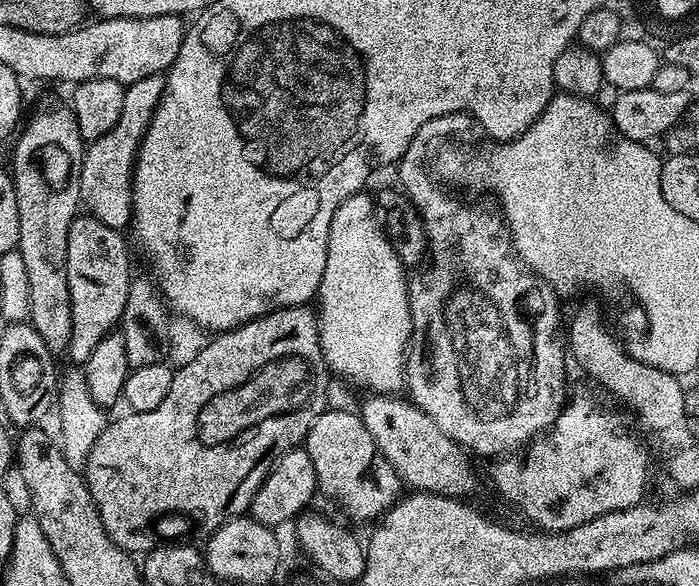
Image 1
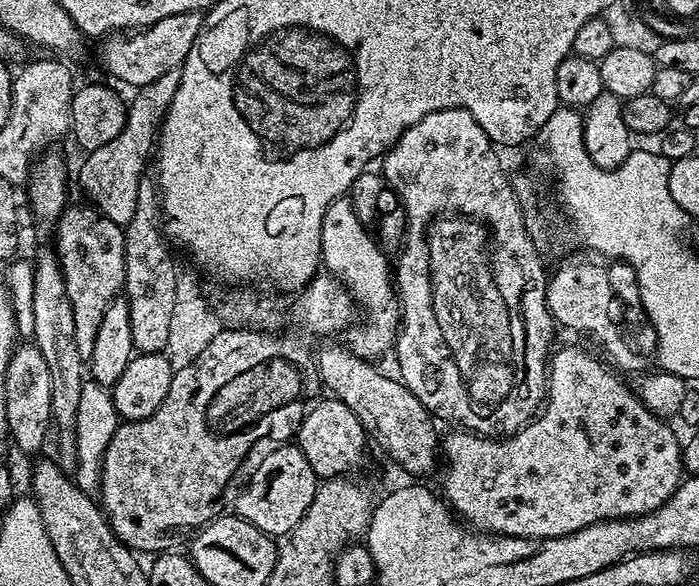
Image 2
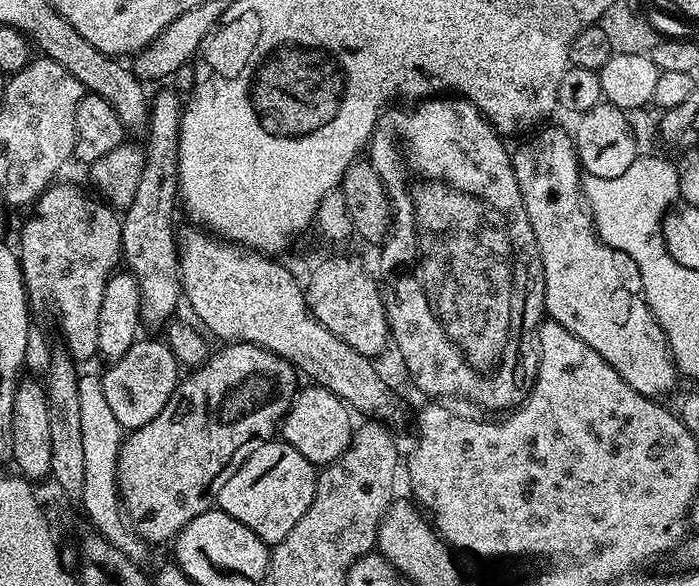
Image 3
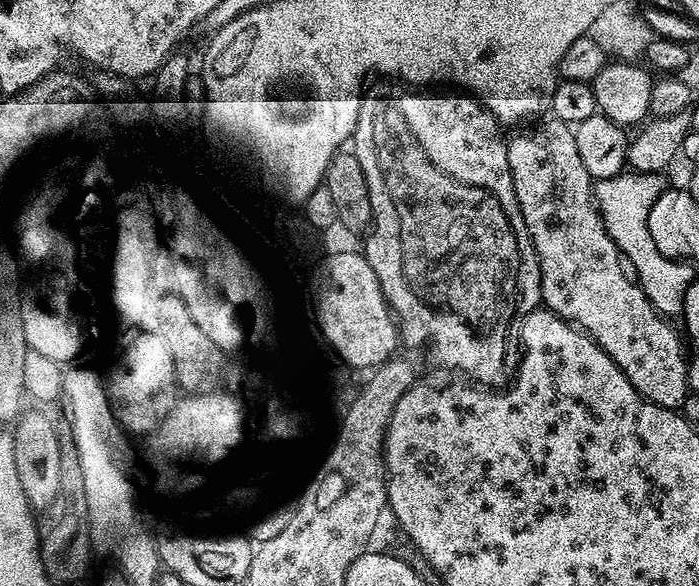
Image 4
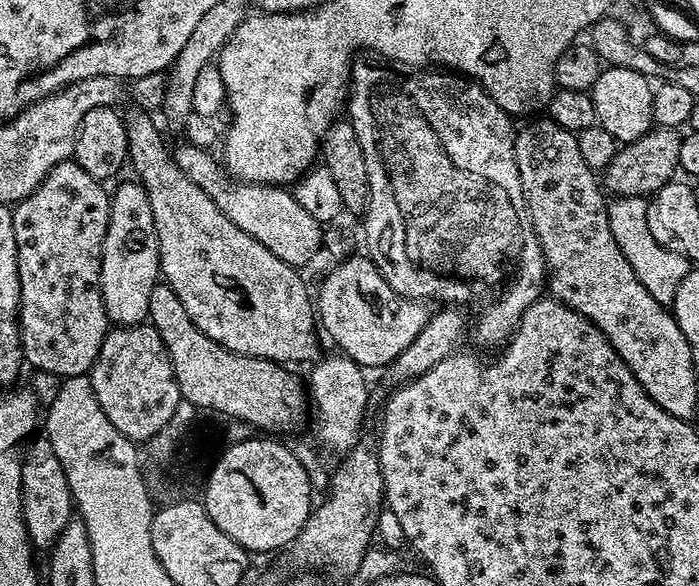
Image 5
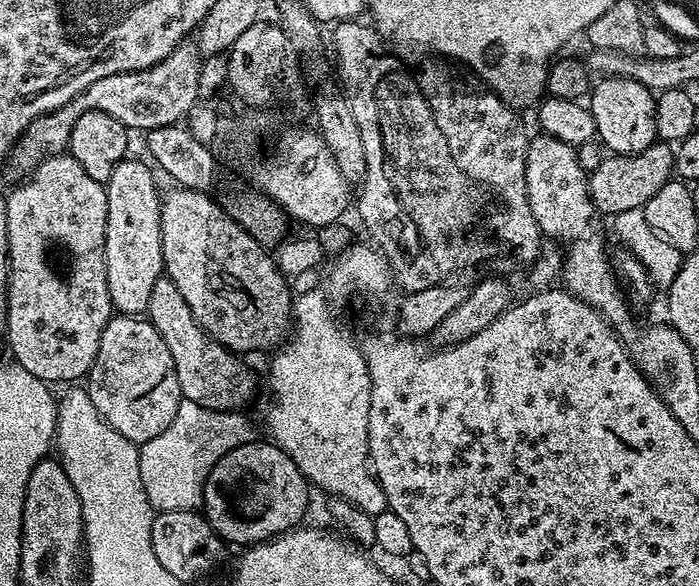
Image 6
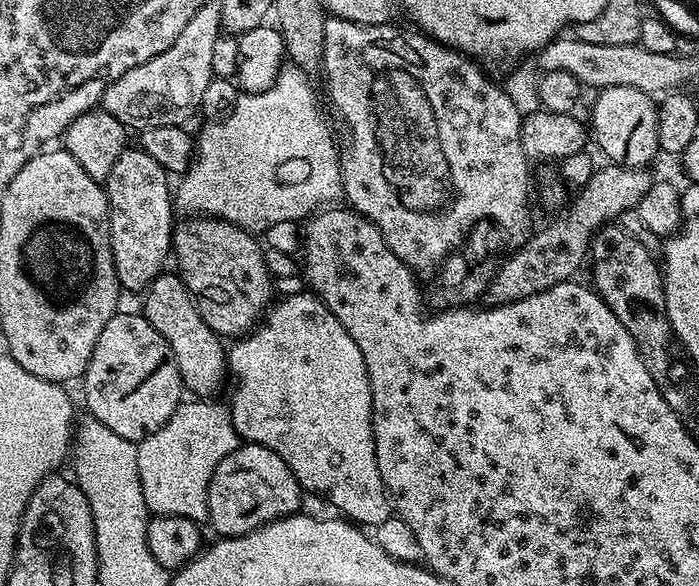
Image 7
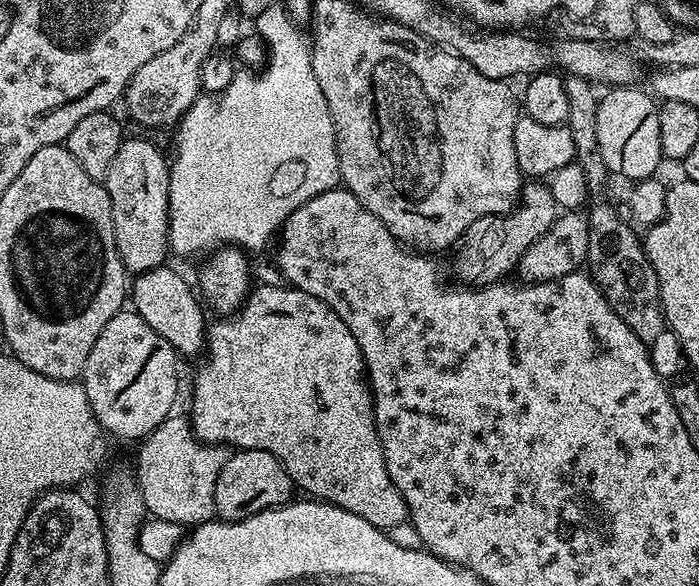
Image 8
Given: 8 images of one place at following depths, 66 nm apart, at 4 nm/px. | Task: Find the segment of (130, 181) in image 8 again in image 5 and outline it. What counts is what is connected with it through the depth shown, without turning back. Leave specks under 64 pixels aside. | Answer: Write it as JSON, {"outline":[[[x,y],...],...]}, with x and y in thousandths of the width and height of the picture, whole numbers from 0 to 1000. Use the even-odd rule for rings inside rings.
{"outline":[[[197,311],[172,314],[157,334],[155,358],[155,398],[146,420],[143,435],[143,493],[146,515],[156,548],[166,556],[187,556],[205,553],[212,546],[212,524],[215,522],[215,495],[220,495],[229,469],[229,435],[226,413],[220,392],[220,363],[215,360],[215,338],[209,338],[209,324]]]}

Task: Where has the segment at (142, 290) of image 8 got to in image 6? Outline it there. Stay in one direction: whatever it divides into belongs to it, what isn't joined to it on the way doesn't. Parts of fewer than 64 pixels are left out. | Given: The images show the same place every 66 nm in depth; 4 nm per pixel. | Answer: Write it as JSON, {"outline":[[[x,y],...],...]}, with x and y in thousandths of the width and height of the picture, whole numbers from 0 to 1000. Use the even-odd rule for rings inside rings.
{"outline":[[[230,474],[220,481],[209,544],[222,556],[226,570],[232,570],[232,584],[237,584],[243,611],[249,611],[249,631],[255,631],[255,659],[262,681],[309,701],[353,698],[366,669],[365,638],[343,616],[348,613],[339,602],[330,594],[319,594],[292,565],[292,558],[276,543],[272,522],[266,522],[266,509],[260,509],[246,478]]]}

